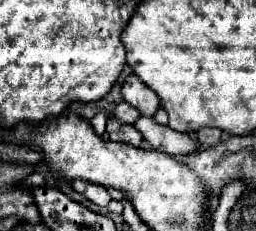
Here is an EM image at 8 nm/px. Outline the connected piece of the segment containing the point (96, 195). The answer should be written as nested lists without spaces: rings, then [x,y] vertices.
[[[75,180],[73,182],[73,188],[79,194],[83,194],[87,200],[91,200],[93,204],[97,204],[97,206],[107,206],[109,200],[111,200],[107,188],[99,186],[99,184],[89,184],[89,182],[83,182],[83,180]]]

